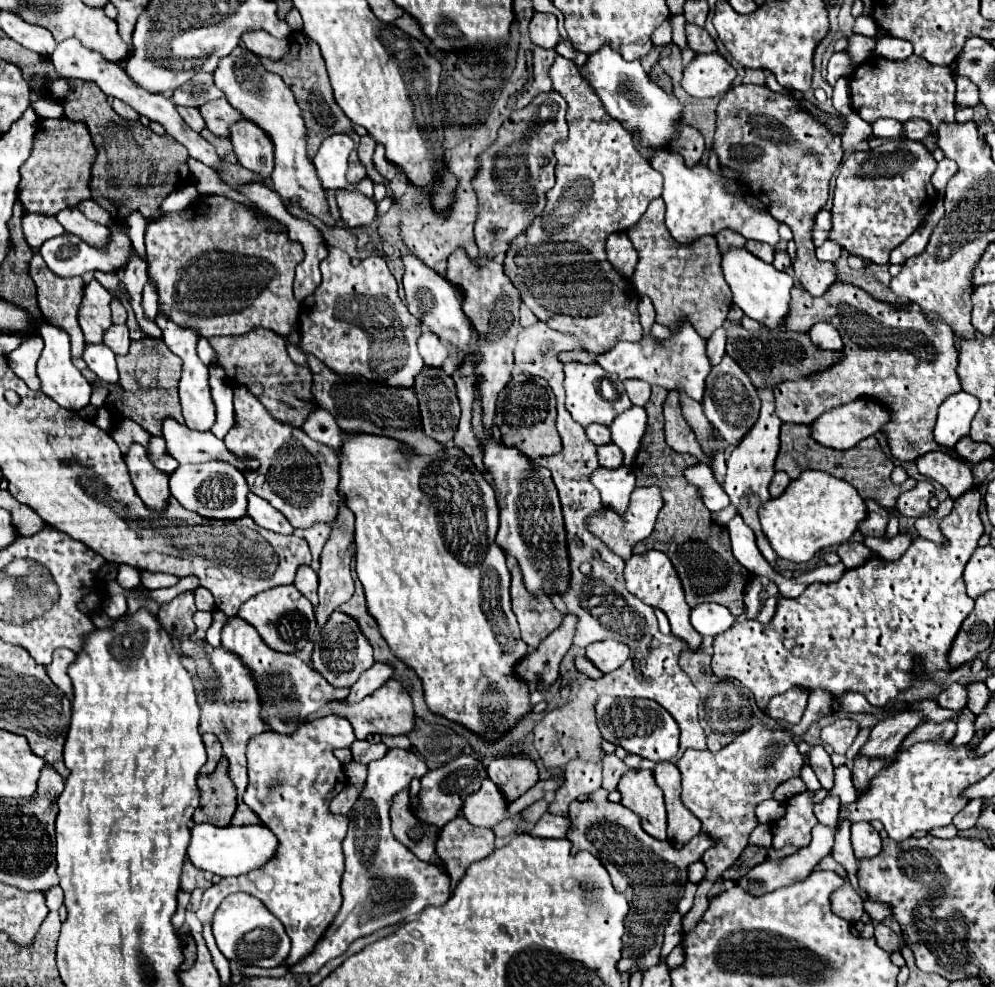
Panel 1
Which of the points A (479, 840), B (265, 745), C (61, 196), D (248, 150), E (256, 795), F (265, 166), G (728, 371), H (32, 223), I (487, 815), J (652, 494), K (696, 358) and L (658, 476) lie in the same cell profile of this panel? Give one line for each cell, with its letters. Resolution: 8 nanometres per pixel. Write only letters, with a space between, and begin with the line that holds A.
A
B E
C
D F
G
H
I
J
K
L

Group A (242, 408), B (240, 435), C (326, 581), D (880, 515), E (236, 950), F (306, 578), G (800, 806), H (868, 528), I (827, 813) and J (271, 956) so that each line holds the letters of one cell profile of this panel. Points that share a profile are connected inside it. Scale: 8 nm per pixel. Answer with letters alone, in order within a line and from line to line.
A B
C
D H
E J
F
G
I

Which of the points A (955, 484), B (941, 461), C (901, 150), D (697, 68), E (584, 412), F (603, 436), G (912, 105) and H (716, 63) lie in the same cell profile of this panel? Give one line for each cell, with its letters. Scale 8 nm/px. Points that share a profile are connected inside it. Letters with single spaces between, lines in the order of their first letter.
A B
C
D H
E
F
G

